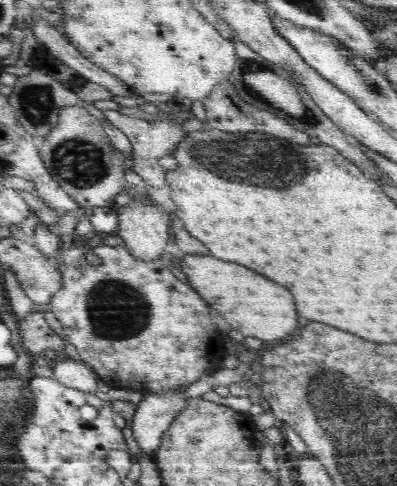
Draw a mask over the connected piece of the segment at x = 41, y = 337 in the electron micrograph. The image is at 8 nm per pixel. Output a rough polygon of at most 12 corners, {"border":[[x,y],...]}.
{"border":[[40,313],[18,319],[22,343],[31,355],[64,349],[64,341]]}

